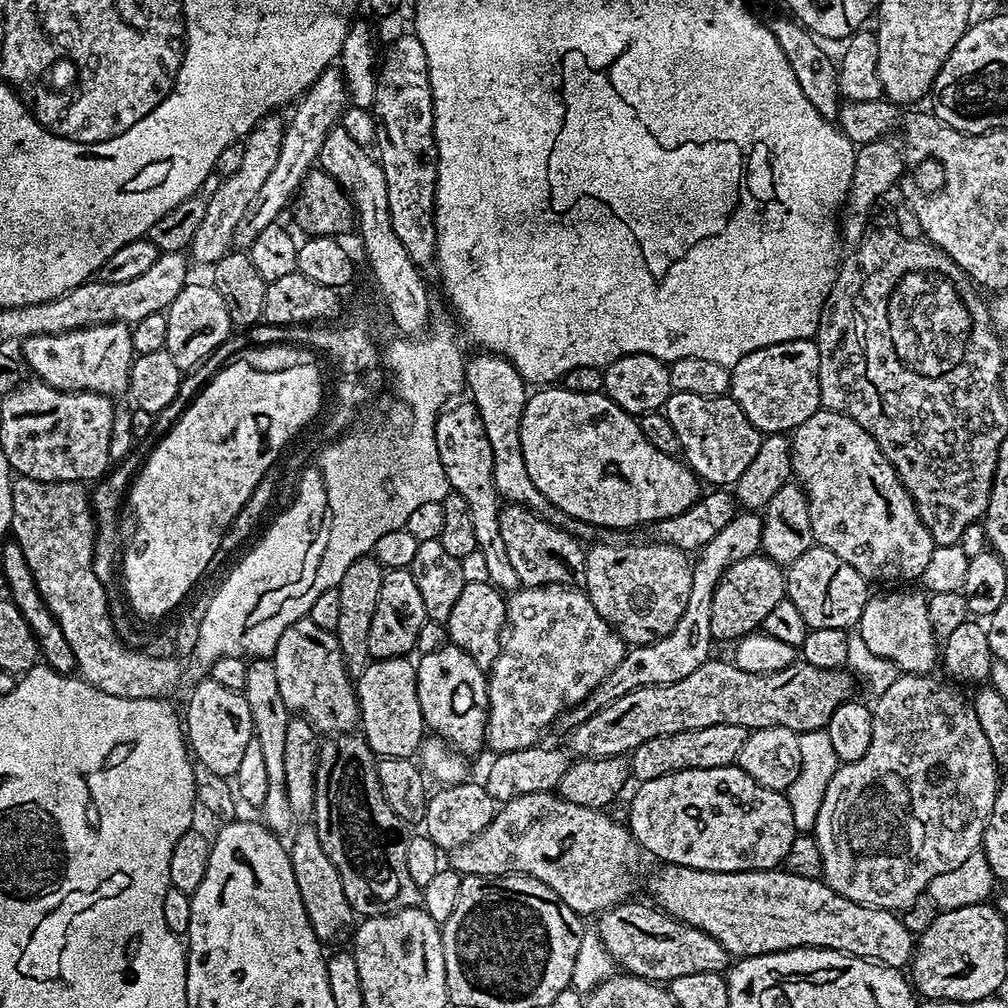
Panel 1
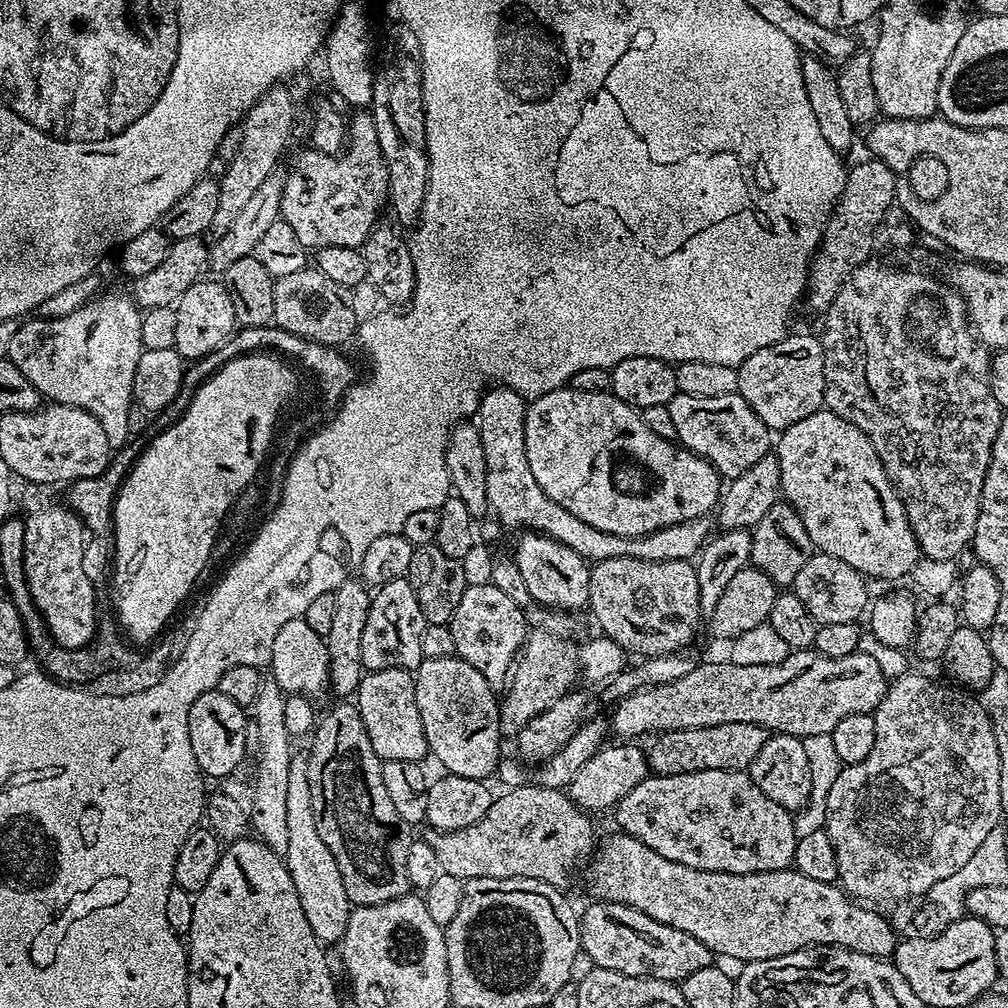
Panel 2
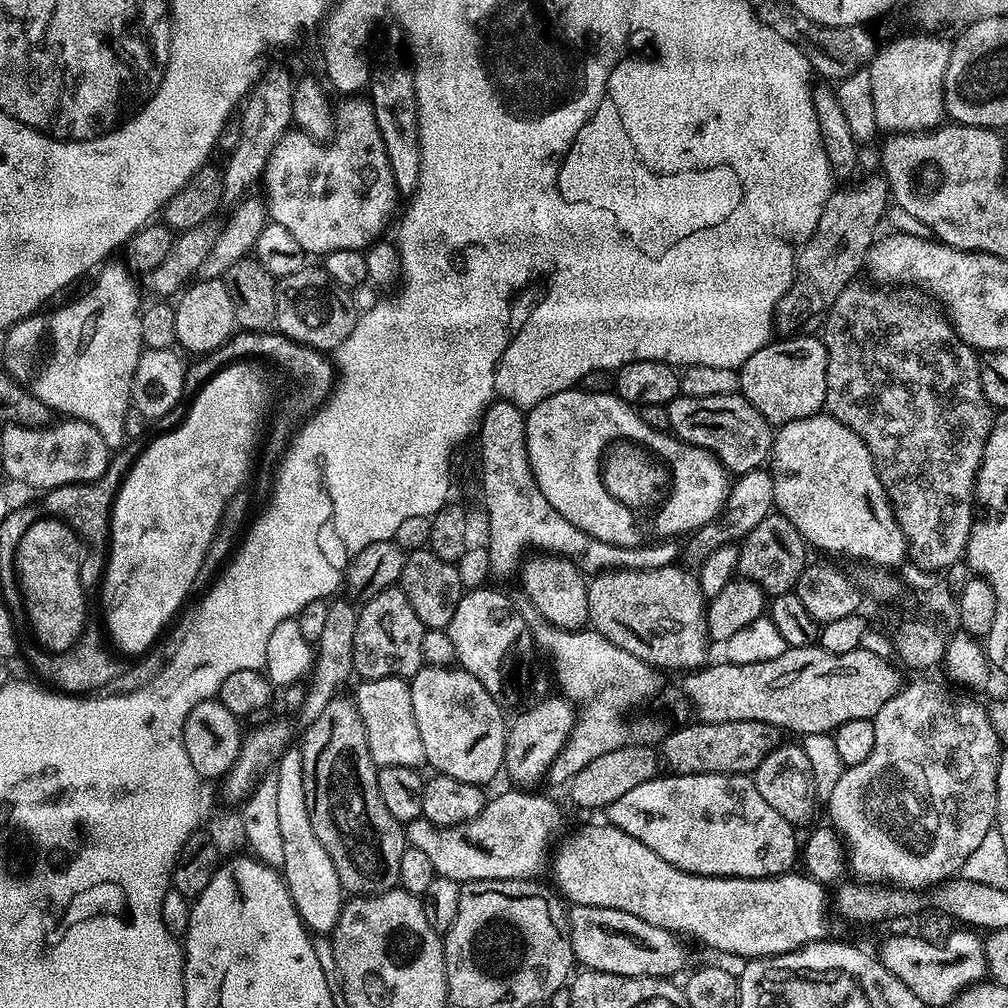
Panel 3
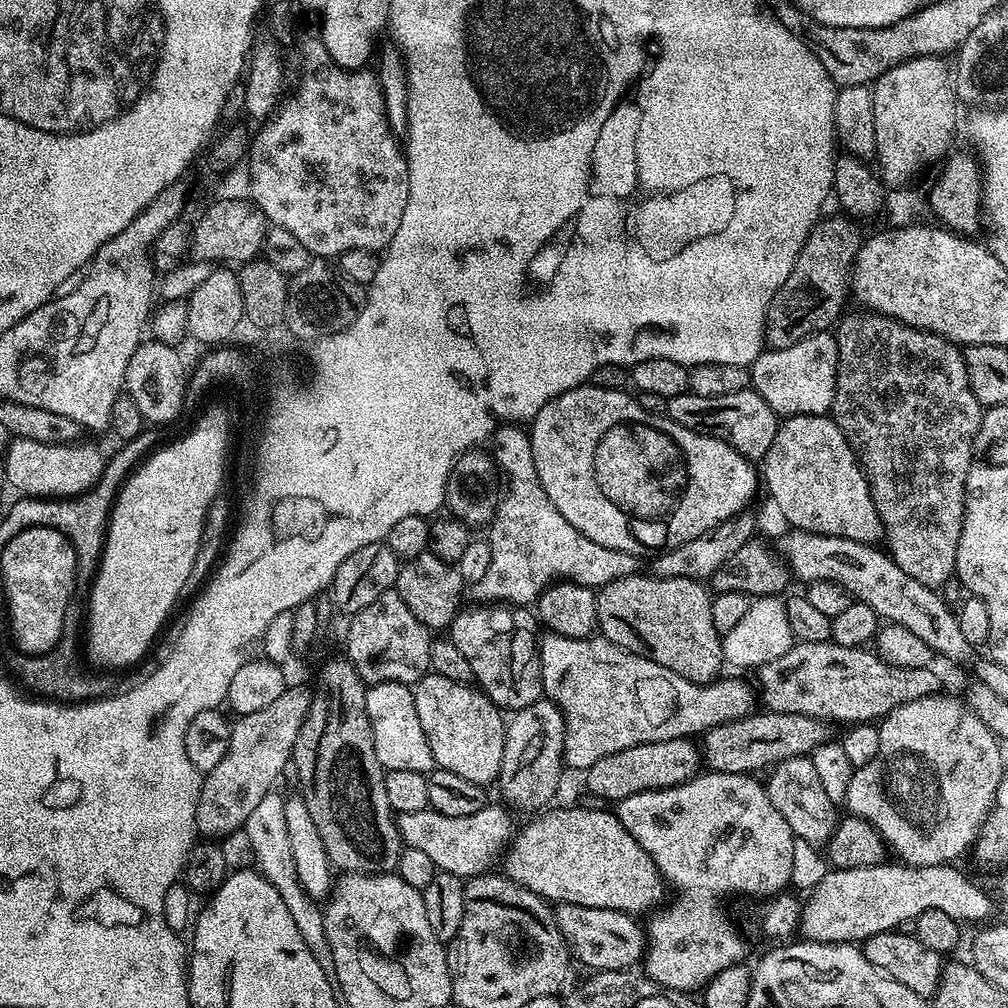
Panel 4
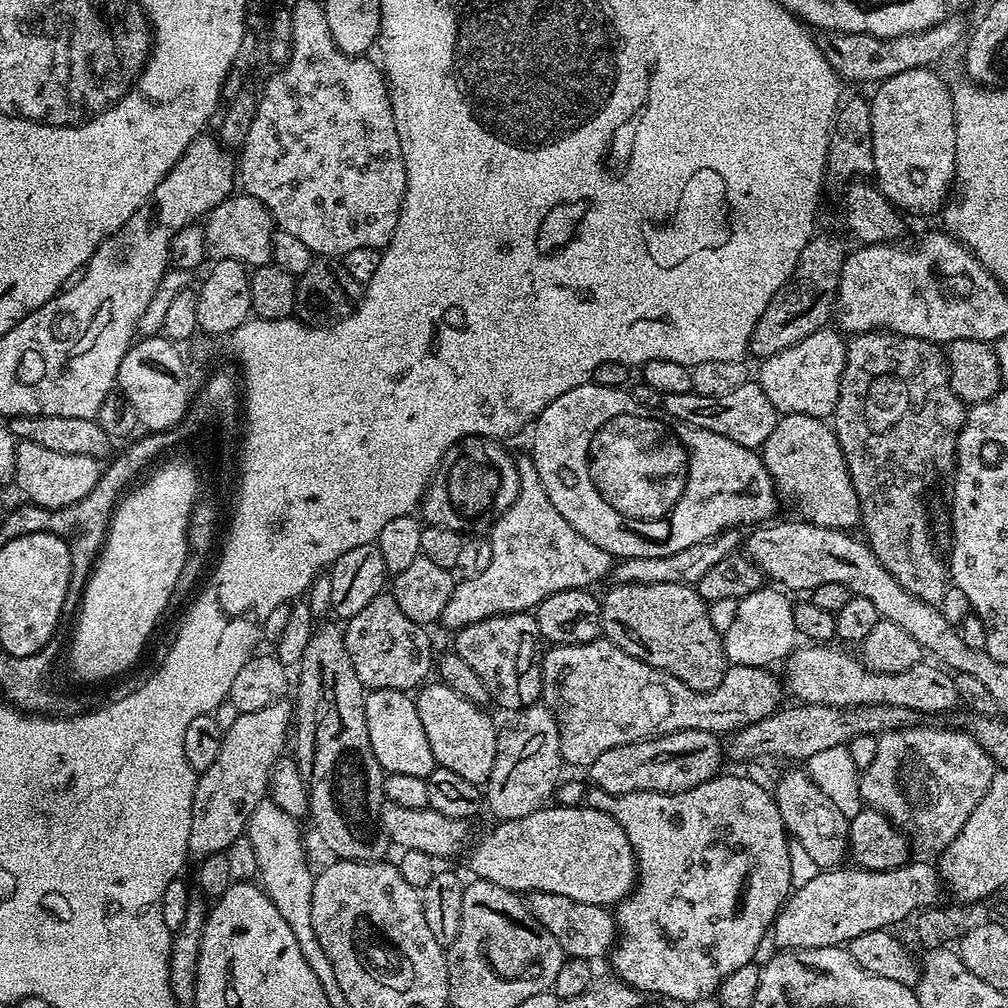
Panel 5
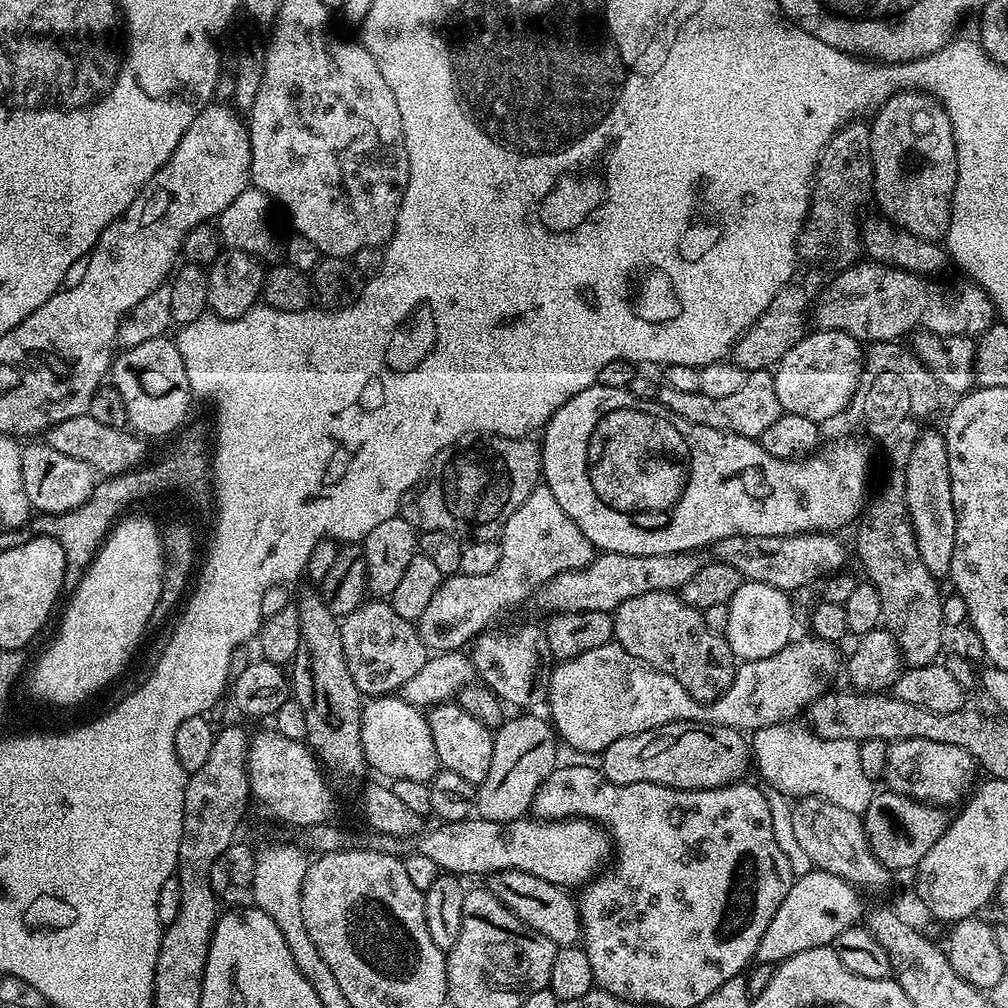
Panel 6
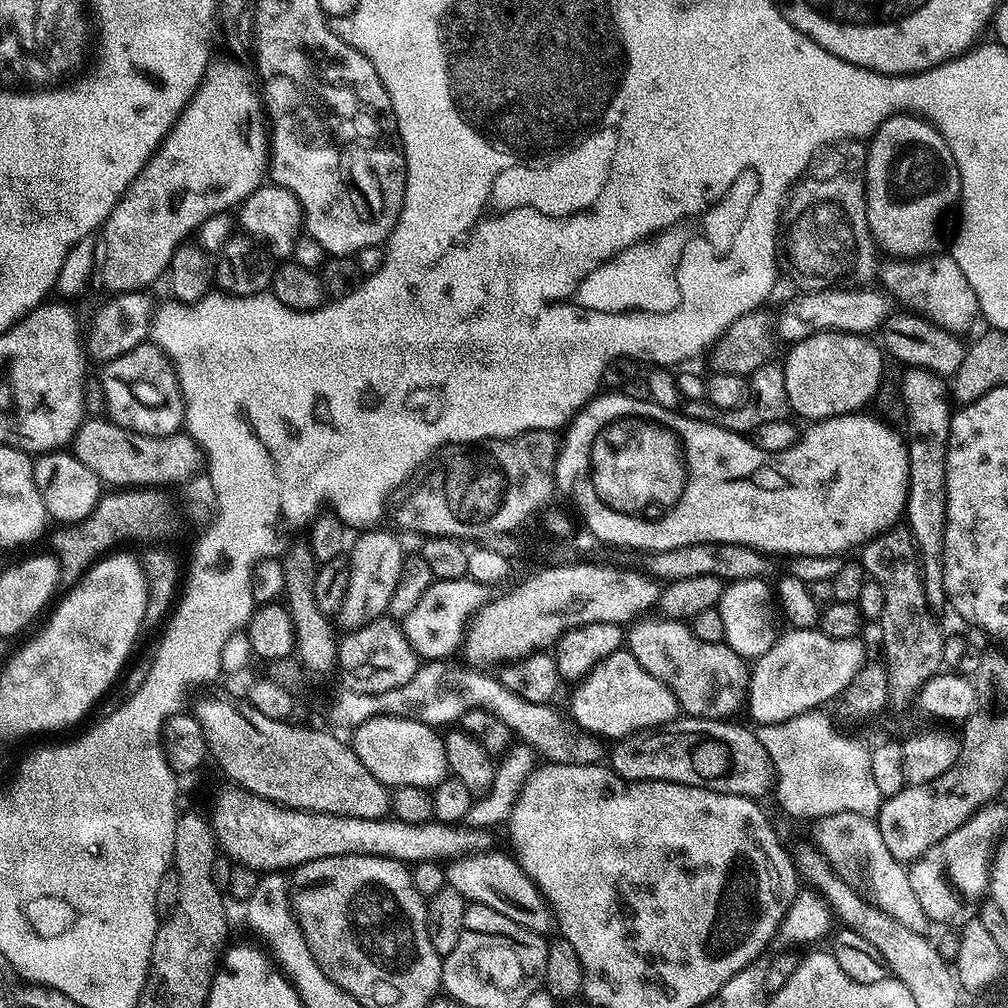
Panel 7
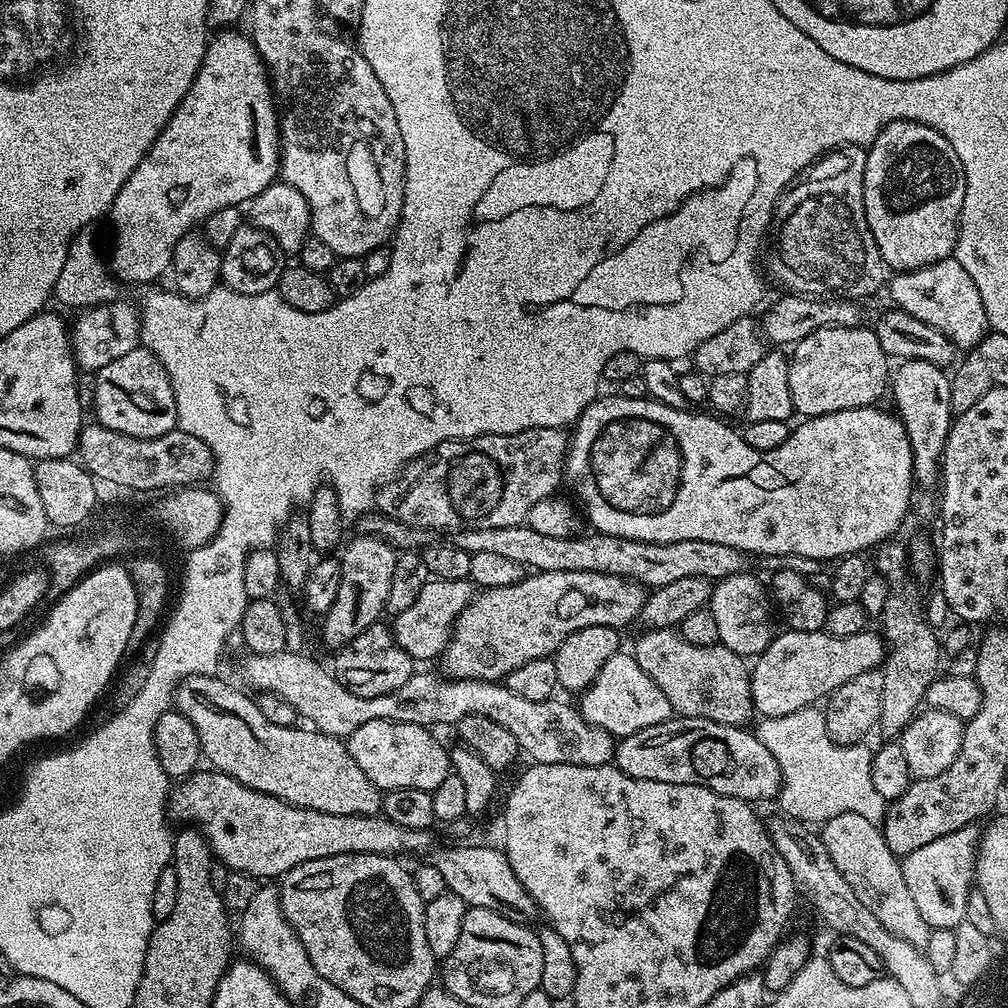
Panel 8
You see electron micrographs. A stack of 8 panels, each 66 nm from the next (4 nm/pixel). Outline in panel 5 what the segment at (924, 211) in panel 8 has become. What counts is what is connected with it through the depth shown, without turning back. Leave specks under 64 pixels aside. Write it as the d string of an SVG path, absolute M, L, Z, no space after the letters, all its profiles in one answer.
M931 67L902 70L902 74L879 81L874 88L876 93L870 96L874 183L891 204L905 213L938 211L948 196L948 187L951 184L953 187L956 180L956 111L952 88L932 71L936 70Z

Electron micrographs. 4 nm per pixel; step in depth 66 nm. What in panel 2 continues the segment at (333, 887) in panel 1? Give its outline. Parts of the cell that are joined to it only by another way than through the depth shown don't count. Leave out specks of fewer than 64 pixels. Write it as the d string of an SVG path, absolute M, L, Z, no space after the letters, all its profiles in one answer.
M297 749L292 755L290 768L287 770L286 830L289 831L289 841L287 850L282 856L310 928L314 930L315 936L321 943L334 944L344 936L352 903L342 883L338 864L318 835L314 821L313 802L310 798L308 770L307 749Z

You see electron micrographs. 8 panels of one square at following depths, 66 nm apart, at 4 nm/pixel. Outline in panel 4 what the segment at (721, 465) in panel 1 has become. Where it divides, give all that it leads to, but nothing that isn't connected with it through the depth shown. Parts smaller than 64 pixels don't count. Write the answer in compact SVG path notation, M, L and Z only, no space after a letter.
M751 387L738 390L738 394L722 394L722 398L702 398L691 392L683 392L668 400L669 420L678 422L695 432L706 432L726 442L734 450L738 450L748 460L763 461L766 450L770 450L770 442L774 442L774 434L778 427L778 417L770 406Z

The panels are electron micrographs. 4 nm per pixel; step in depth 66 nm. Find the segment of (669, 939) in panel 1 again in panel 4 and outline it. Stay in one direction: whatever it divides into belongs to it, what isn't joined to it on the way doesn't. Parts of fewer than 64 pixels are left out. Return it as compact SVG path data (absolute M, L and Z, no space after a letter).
M556 904L556 925L566 942L569 953L585 964L588 970L618 972L641 963L646 952L646 932L636 925L637 917L626 912L615 912L594 906Z

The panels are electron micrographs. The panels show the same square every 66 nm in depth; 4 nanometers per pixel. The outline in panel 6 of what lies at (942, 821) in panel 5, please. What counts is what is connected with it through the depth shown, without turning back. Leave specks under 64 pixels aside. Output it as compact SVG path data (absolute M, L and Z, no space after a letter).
M897 740L888 749L888 765L883 779L888 780L887 787L891 791L909 796L921 804L949 806L948 804L957 803L956 805L959 805L973 787L972 768L974 769L972 755L964 748L950 746L946 742Z

